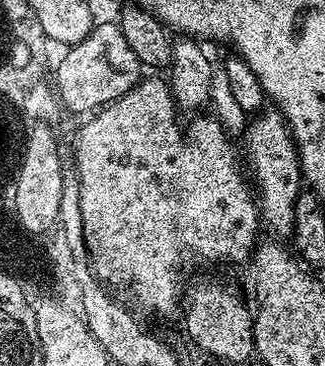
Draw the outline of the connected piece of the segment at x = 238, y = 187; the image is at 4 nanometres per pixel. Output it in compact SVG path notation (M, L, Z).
M145 76L125 95L119 96L114 102L102 106L92 116L86 117L84 119L86 122L77 130L77 140L73 148L73 158L77 161L78 211L76 210L76 213L81 220L81 236L85 239L84 253L87 255L89 268L92 270L94 278L108 287L110 291L122 290L123 293L130 294L134 302L132 305L142 315L165 314L168 310L175 309L176 306L178 309L179 299L183 294L181 273L185 270L185 262L241 262L244 258L246 261L259 242L259 237L257 238L257 202L253 199L253 194L249 191L244 176L241 175L237 154L233 151L228 136L225 135L228 134L226 127L222 126L216 118L206 116L206 118L195 119L186 128L184 134L180 124L177 123L177 115L179 115L179 109L173 100L170 83L164 77L161 79Z

